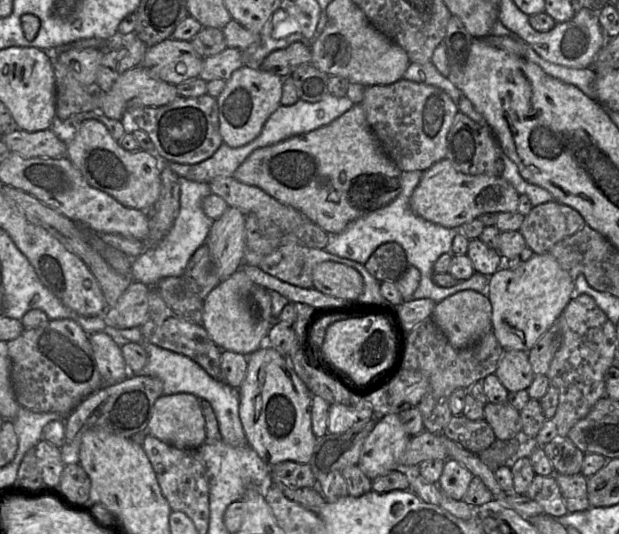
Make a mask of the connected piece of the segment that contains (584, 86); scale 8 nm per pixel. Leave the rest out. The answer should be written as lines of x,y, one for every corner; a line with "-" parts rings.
530,46
527,47
524,58
537,64
546,74
577,87
585,95
596,100
593,88
596,72
593,68
575,69
551,63
540,57

